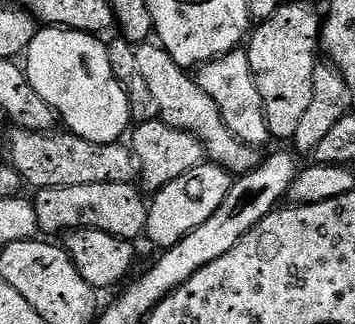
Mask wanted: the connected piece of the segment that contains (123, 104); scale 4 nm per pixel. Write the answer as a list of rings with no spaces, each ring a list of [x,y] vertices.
[[[42,26],[23,53],[23,70],[31,89],[51,105],[66,123],[68,134],[92,143],[116,143],[131,127],[129,102],[123,85],[111,73],[109,48],[96,35]]]

